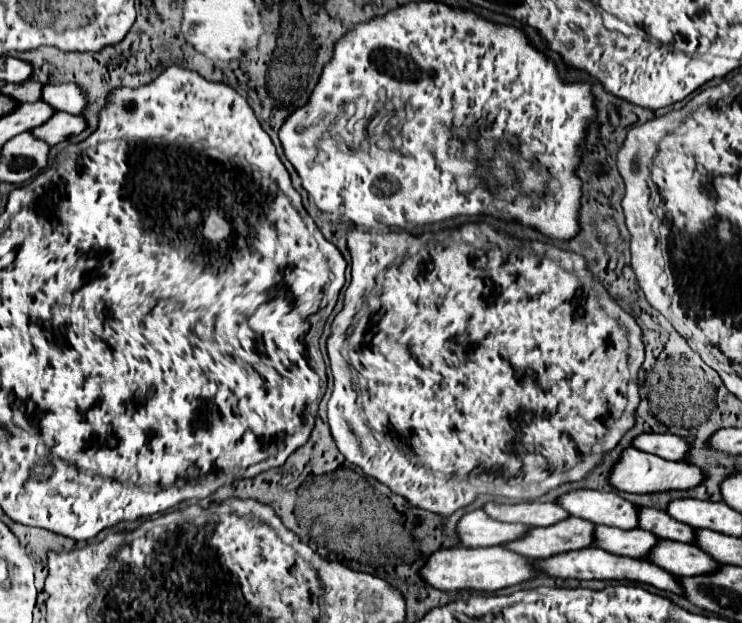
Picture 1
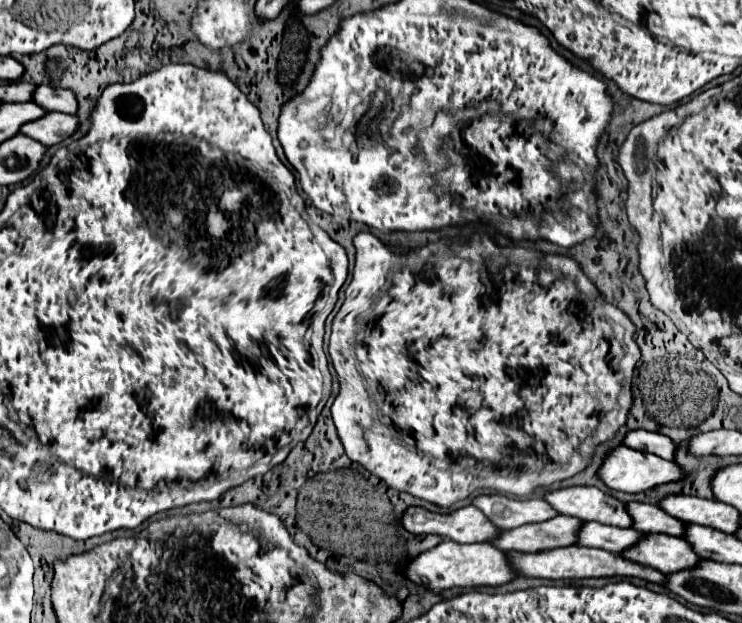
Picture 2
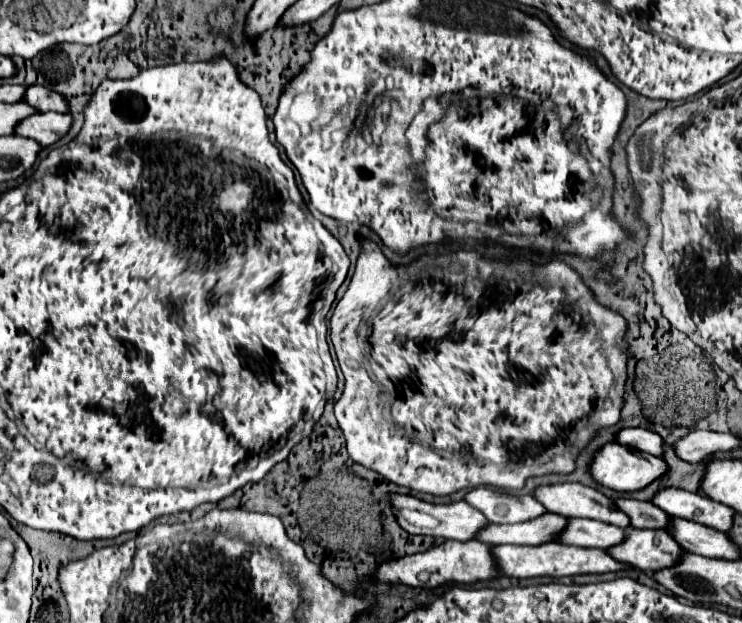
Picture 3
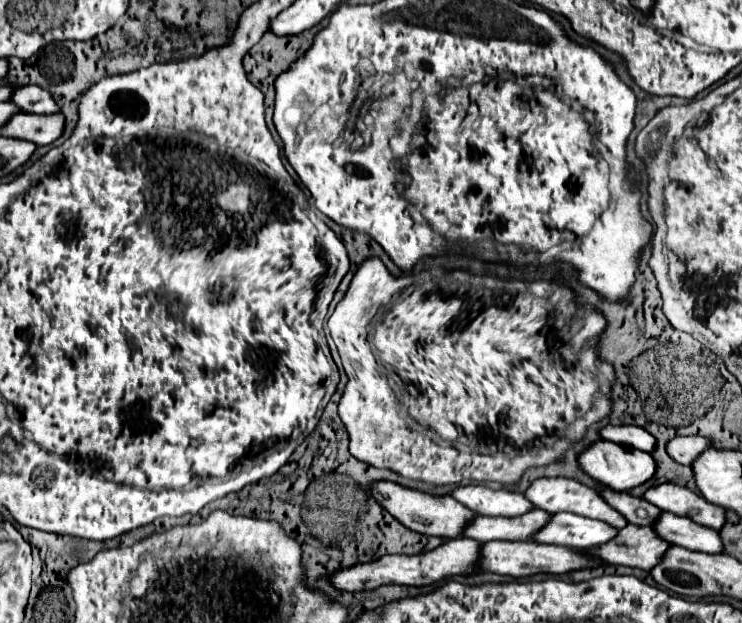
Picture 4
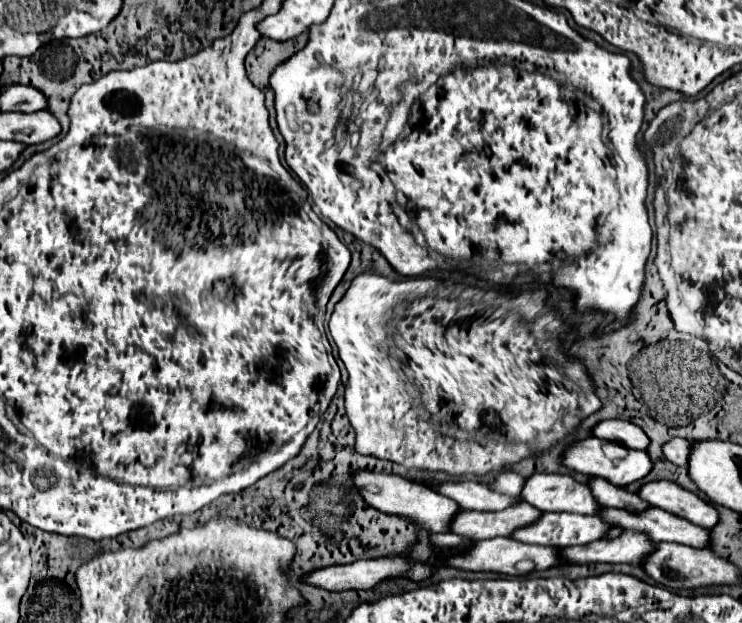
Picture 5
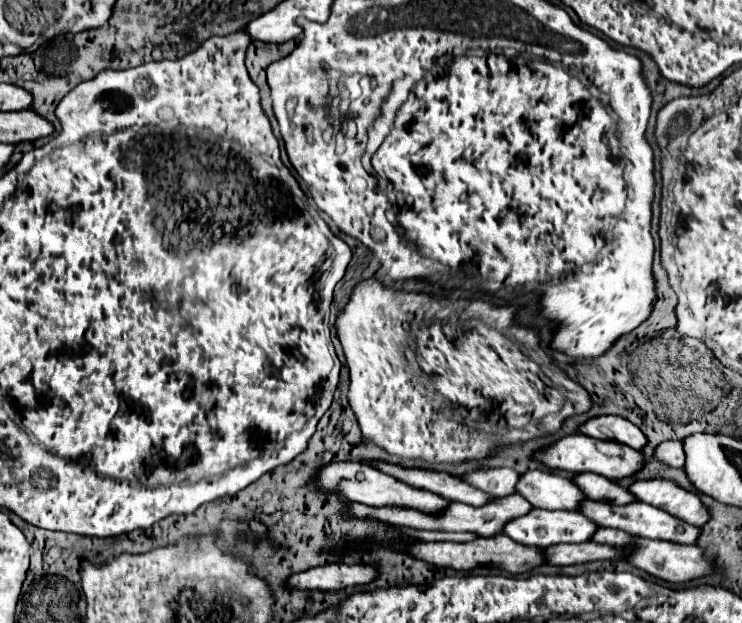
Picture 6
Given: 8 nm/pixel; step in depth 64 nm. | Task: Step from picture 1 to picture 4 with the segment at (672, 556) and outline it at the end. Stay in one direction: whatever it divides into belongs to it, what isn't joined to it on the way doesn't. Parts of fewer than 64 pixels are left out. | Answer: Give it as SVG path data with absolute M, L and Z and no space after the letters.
M628 524L618 532L616 538L606 542L604 546L590 548L586 552L594 552L608 564L622 564L622 566L632 566L650 572L658 562L660 556L670 548L664 538L656 534L654 528L642 528Z

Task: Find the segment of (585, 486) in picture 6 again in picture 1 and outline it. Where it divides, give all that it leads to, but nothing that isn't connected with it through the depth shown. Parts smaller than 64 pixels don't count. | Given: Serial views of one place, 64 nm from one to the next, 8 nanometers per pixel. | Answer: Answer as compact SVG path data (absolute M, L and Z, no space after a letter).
M640 508L640 528L664 540L696 544L696 532L692 526L678 522L670 518L666 512L656 508Z

